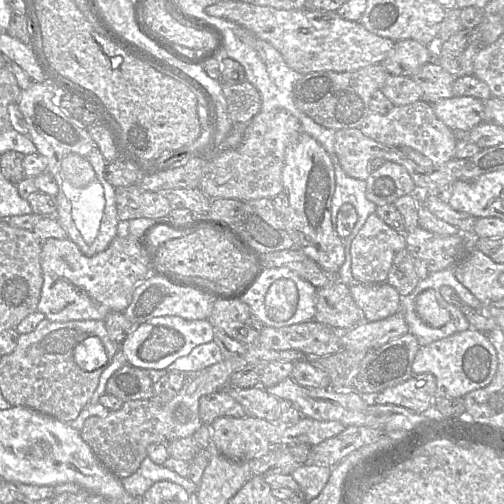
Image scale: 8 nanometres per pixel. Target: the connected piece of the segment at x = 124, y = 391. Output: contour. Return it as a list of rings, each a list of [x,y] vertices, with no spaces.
[[[128,363],[118,369],[106,384],[105,393],[122,402],[147,400],[153,395],[154,382],[142,369]]]

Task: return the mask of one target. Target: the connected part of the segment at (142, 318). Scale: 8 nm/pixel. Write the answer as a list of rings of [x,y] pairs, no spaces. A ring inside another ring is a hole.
[[[150,274],[134,290],[132,301],[124,311],[126,319],[131,324],[131,331],[139,325],[160,316],[179,316],[186,320],[208,319],[215,300],[191,287],[174,285],[167,280]]]

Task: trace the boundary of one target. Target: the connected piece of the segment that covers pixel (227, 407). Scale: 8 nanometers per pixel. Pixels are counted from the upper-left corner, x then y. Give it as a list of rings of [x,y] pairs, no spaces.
[[[225,390],[204,395],[199,401],[199,417],[203,425],[210,426],[221,417],[244,418],[244,408]]]

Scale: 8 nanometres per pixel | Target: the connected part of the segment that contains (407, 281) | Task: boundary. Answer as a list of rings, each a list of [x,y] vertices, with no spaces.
[[[406,248],[399,251],[393,260],[386,282],[394,287],[401,297],[405,297],[413,292],[419,281],[410,253]]]

